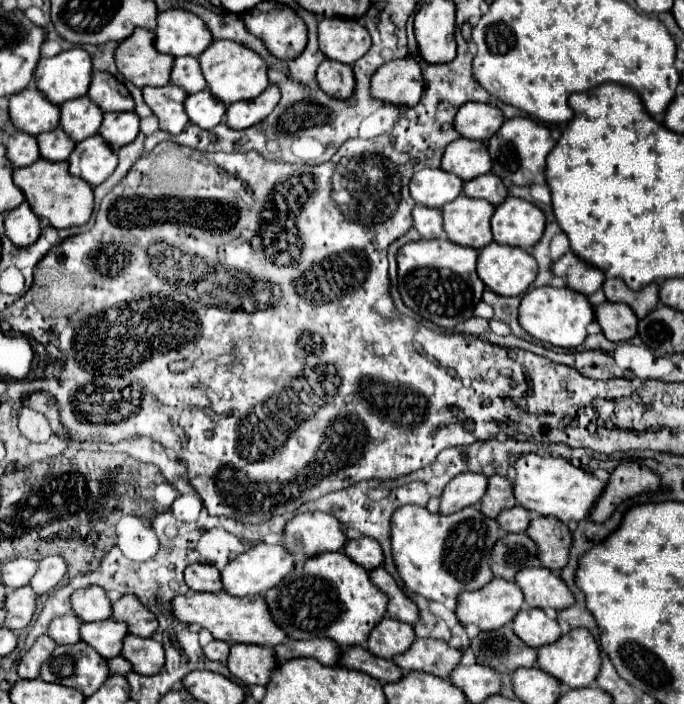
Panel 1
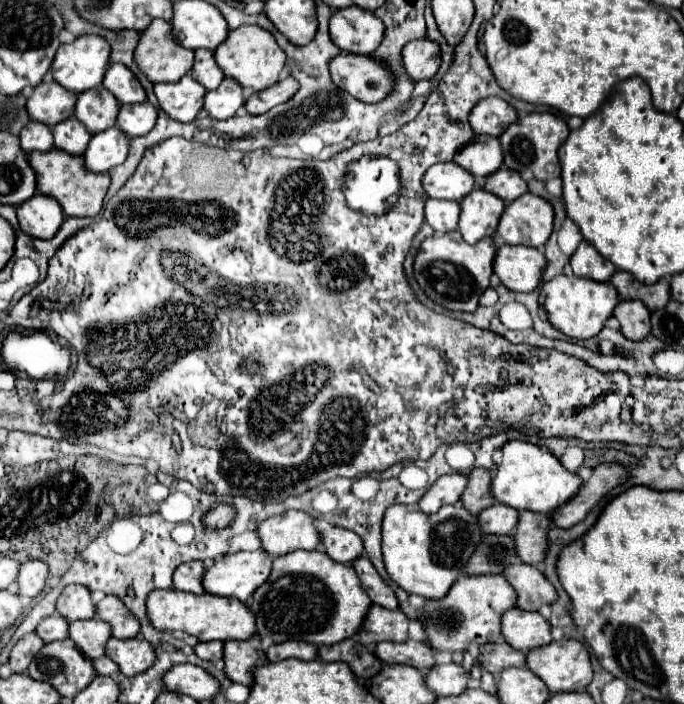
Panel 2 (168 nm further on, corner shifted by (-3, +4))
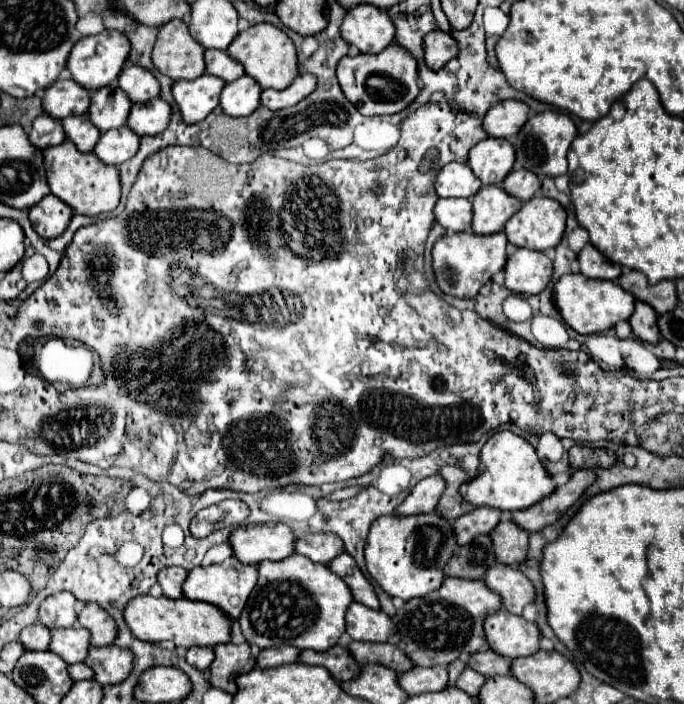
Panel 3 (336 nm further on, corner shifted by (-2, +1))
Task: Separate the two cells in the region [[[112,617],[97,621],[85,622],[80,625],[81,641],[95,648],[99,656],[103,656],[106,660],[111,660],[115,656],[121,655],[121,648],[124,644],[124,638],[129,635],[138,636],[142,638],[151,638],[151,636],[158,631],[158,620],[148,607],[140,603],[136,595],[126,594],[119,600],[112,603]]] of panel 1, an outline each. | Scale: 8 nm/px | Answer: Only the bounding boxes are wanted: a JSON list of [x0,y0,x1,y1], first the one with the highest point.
[[112,594,158,638],[80,617,129,660]]

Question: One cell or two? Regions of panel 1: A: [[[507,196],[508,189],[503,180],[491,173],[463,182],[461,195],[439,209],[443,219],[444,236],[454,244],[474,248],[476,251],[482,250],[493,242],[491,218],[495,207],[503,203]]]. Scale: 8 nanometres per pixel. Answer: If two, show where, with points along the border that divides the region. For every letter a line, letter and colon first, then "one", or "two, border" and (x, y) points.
A: two, border (462, 193), (467, 197), (486, 199), (495, 206)

